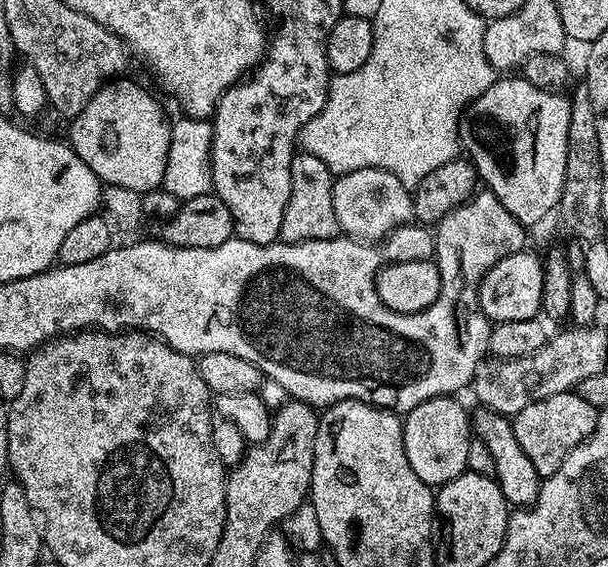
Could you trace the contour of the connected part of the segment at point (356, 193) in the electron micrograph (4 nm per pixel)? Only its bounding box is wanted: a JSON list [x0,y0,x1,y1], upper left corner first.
[333,168,414,244]

